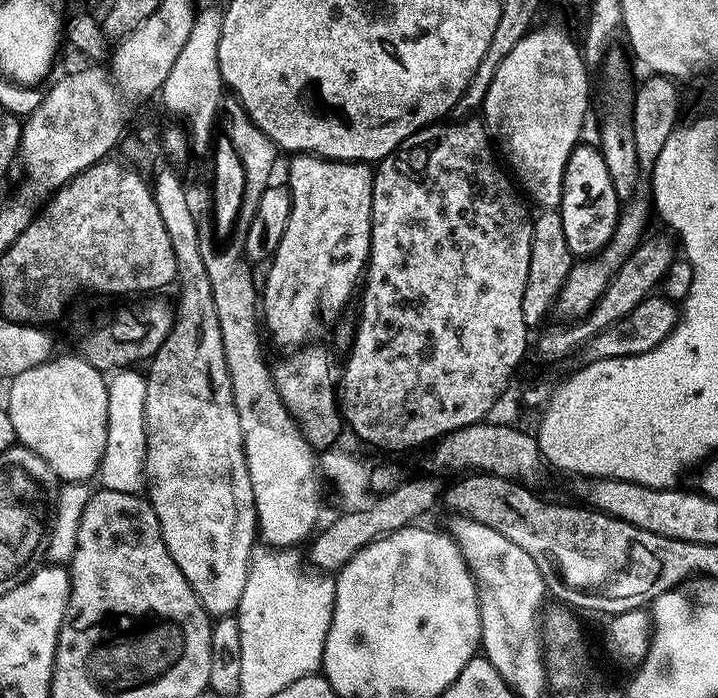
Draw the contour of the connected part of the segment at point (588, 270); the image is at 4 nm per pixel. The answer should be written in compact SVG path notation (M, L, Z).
M639 200L631 201L621 209L619 222L616 223L615 232L611 236L611 241L598 255L589 260L582 260L573 265L570 274L567 276L567 282L564 283L559 297L556 299L555 313L560 314L565 320L583 319L587 316L598 298L605 292L610 278L617 272L618 268L634 251L643 243L646 226L648 224L649 205Z

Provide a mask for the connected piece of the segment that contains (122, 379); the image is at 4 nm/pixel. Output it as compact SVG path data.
M119 369L111 375L108 383L108 440L98 473L103 488L119 492L139 493L148 484L147 452L148 440L145 438L145 400L147 377L137 369Z

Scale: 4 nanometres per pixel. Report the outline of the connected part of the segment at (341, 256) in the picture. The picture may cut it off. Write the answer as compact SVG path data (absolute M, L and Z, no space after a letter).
M296 154L291 157L288 164L288 181L286 187L292 196L292 209L290 210L290 222L286 222L286 234L282 234L282 242L278 242L278 250L272 255L270 263L267 265L268 273L262 280L262 324L272 335L272 340L276 344L281 344L286 350L295 349L297 346L310 345L319 341L320 331L324 324L335 325L341 319L344 307L348 304L348 299L357 291L362 277L366 271L368 255L370 254L370 238L372 237L372 177L373 169L364 162L353 162L351 160L326 160L322 156L309 156L307 154Z

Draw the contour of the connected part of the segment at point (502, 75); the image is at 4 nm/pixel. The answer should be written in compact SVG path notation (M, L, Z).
M536 26L525 34L514 50L510 50L510 54L506 54L502 66L498 66L498 74L494 74L494 82L490 82L490 90L486 90L482 119L488 135L499 155L508 159L507 167L514 176L516 171L515 179L518 184L520 179L519 187L528 191L527 199L541 204L539 207L544 210L559 209L566 162L582 140L580 131L588 116L588 71L589 65L577 41L575 44L560 28Z

